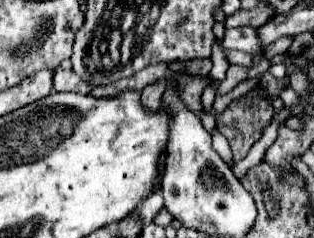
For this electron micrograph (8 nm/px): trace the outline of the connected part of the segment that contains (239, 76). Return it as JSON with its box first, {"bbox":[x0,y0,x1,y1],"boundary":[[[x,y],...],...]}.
{"bbox":[216,66,248,96],"boundary":[[[230,66],[228,72],[226,72],[226,80],[216,88],[216,96],[222,96],[222,94],[230,92],[236,84],[246,80],[246,76],[248,76],[248,68],[244,68],[244,66]]]}

